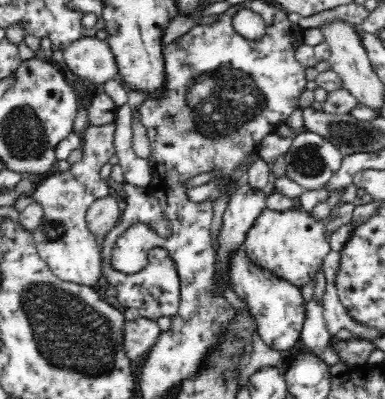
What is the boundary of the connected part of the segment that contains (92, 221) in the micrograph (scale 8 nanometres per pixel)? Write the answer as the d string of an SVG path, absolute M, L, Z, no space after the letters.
M111 196L100 197L86 210L86 226L97 237L102 237L104 234L108 234L112 226L116 224L116 220L120 216L120 210L121 204L117 199Z

